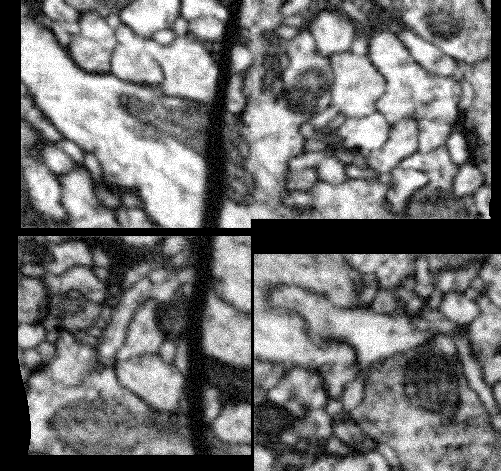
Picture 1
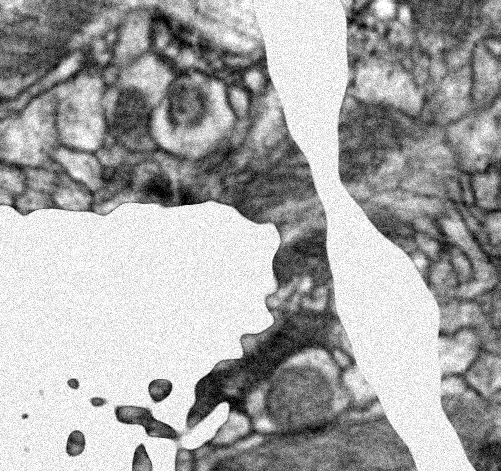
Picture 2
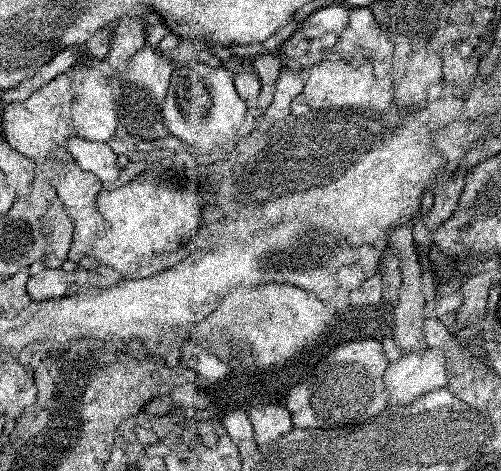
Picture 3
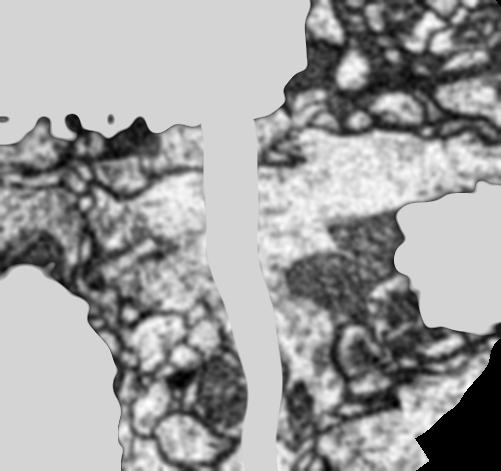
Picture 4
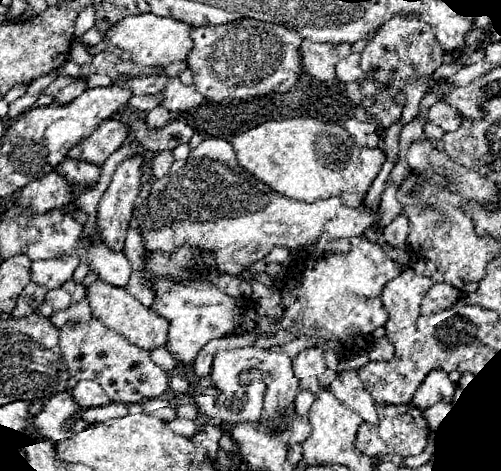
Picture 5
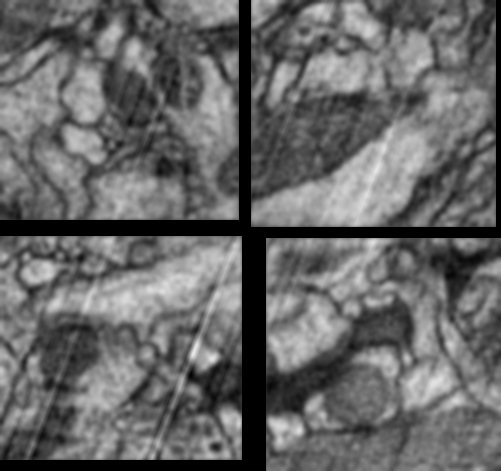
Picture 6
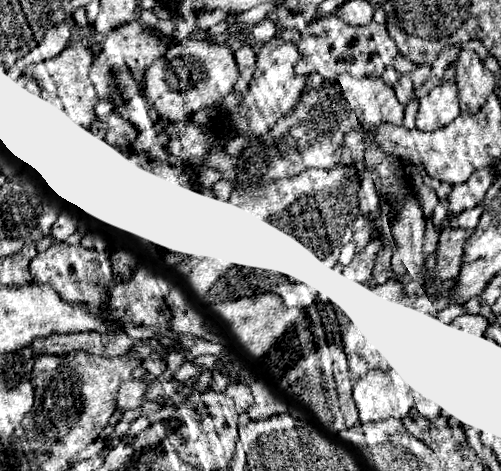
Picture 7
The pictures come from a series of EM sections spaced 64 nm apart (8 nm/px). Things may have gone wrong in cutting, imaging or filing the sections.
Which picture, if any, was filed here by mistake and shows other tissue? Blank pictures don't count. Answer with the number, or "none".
none

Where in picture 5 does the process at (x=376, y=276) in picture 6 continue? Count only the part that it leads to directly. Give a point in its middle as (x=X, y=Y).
(x=160, y=167)

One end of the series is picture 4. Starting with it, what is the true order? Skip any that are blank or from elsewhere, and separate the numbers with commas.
4, 1, 6, 3, 2, 7, 5

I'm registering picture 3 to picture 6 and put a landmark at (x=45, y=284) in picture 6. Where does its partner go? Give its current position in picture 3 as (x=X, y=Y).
(x=54, y=295)

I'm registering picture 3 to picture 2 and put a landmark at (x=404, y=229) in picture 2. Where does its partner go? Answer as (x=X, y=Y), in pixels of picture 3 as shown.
(x=355, y=238)

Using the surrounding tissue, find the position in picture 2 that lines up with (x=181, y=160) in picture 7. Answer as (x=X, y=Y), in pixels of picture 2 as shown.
(x=179, y=190)

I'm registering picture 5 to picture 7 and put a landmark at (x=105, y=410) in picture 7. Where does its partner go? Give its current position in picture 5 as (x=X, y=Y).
(x=475, y=113)

